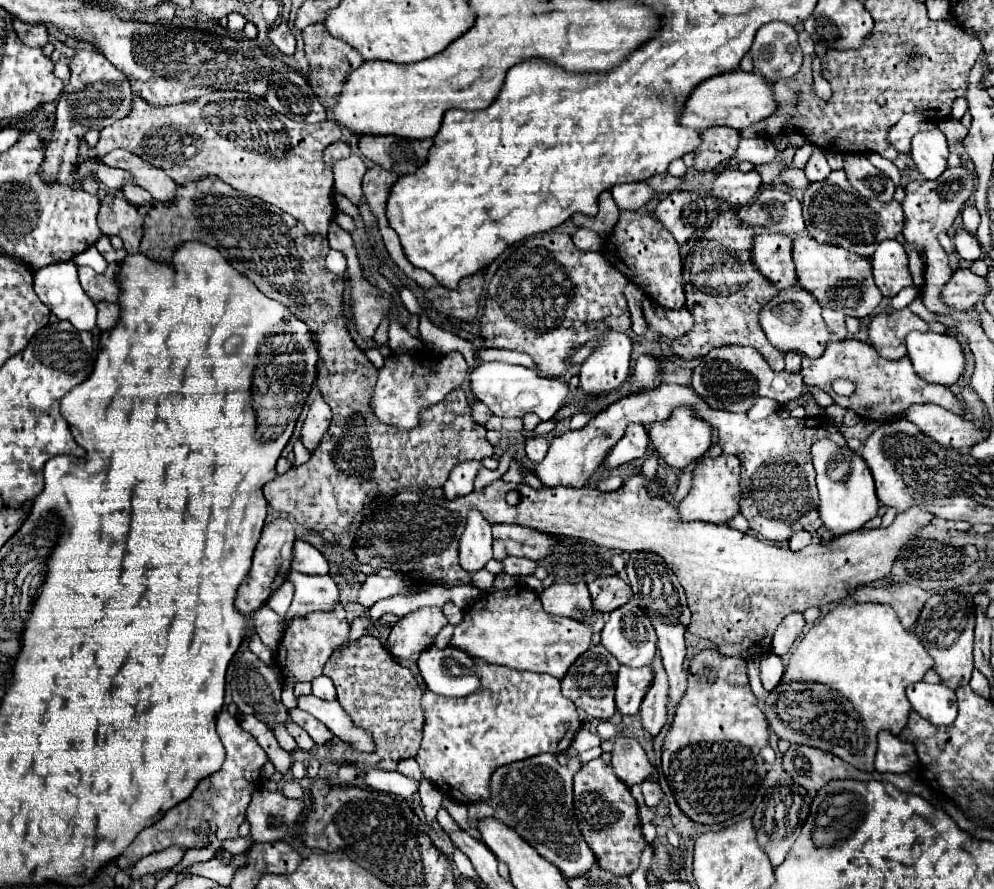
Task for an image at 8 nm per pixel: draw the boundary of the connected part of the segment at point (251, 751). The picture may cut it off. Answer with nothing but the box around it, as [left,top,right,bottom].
[117,709,267,869]

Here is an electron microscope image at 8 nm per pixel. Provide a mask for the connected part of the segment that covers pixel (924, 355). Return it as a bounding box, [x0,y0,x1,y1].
[907,333,967,387]

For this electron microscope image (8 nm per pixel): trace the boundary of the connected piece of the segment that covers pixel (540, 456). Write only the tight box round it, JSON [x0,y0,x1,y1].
[525,439,549,463]

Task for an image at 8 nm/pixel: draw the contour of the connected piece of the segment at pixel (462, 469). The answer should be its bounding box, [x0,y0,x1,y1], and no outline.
[443,461,481,499]

